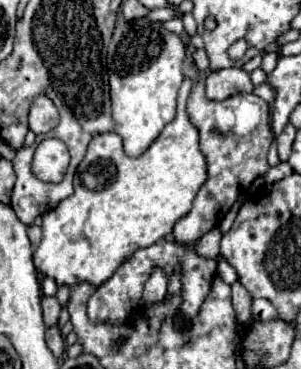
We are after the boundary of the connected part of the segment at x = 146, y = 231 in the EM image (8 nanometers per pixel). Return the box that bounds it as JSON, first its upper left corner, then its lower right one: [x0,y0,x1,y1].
[34,77,206,287]

